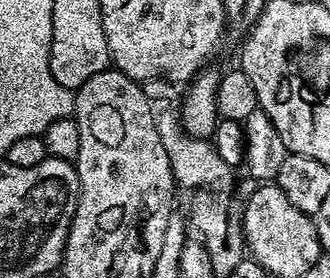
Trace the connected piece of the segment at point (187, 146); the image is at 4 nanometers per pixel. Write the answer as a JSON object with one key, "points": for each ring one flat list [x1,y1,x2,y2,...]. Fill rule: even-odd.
{"points":[[152,78,143,83,144,95,152,103,155,111,158,136,162,140,162,148,166,148,172,176,177,187,192,186,191,188,207,188,209,191,219,191,219,186,224,186,234,174,233,167,227,166,212,147,211,141,206,138,191,138,184,133,184,125,180,122,177,110,178,94,175,94,173,83,165,78]]}

